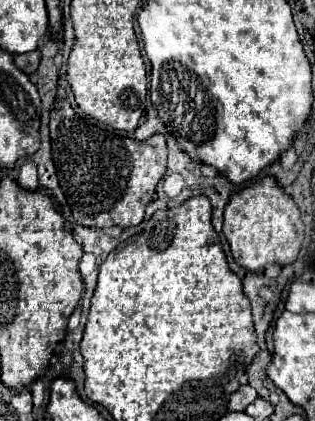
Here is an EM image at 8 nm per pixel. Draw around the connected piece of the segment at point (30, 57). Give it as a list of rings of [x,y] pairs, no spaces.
[[[34,50],[34,52],[30,52],[30,54],[18,54],[18,56],[14,56],[14,62],[16,62],[16,66],[18,66],[20,70],[24,70],[24,72],[30,76],[30,74],[34,74],[34,72],[38,70],[40,52]]]

